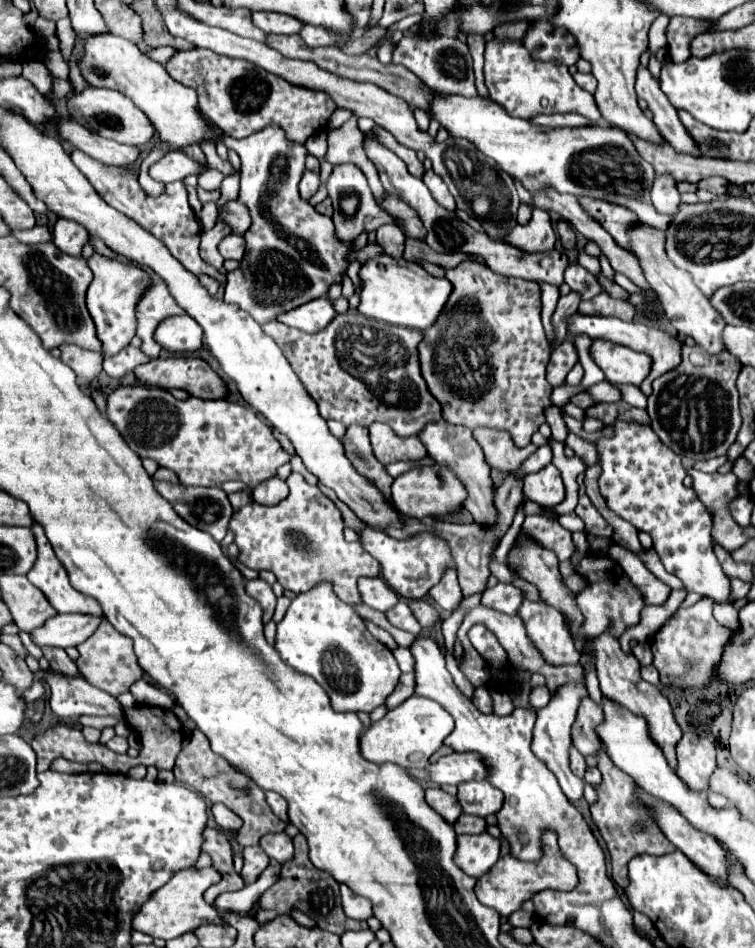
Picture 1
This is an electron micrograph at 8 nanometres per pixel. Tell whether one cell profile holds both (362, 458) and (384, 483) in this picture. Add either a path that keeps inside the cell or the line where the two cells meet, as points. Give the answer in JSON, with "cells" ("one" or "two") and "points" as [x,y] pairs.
{"cells":"one","points":[[377,467]]}

